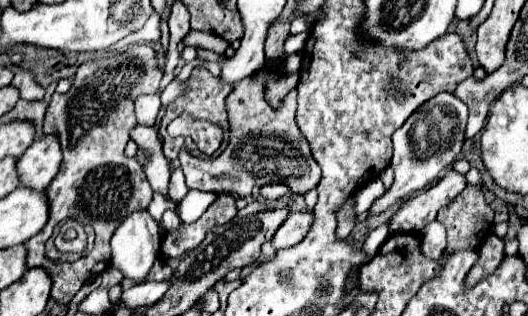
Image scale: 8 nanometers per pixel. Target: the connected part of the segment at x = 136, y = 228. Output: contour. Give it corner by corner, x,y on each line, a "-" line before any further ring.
134,211
132,215
128,215
118,229
112,235
112,261
110,265
116,267
124,277
142,283
146,279
146,275
150,273
154,261
160,255
160,231
158,231
158,223
150,217
148,211

